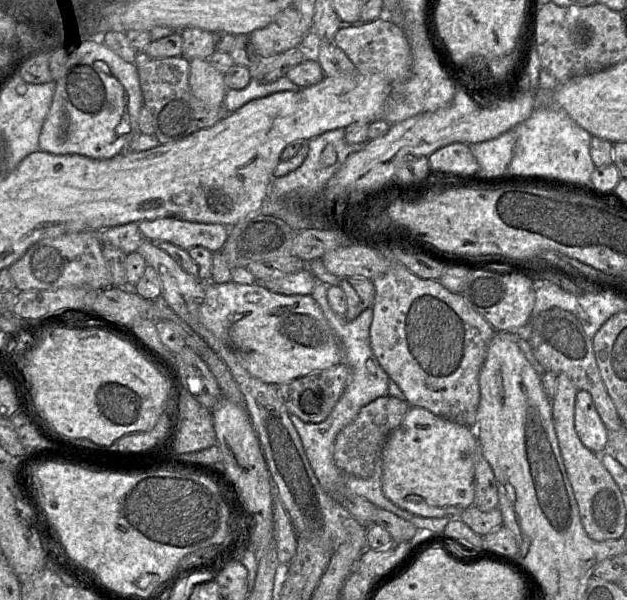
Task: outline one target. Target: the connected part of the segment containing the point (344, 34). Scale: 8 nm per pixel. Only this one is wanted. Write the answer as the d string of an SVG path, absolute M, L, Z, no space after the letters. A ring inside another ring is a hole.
M388 18L372 22L343 23L334 44L345 52L362 74L381 74L391 83L404 82L412 73L413 55L403 30Z

